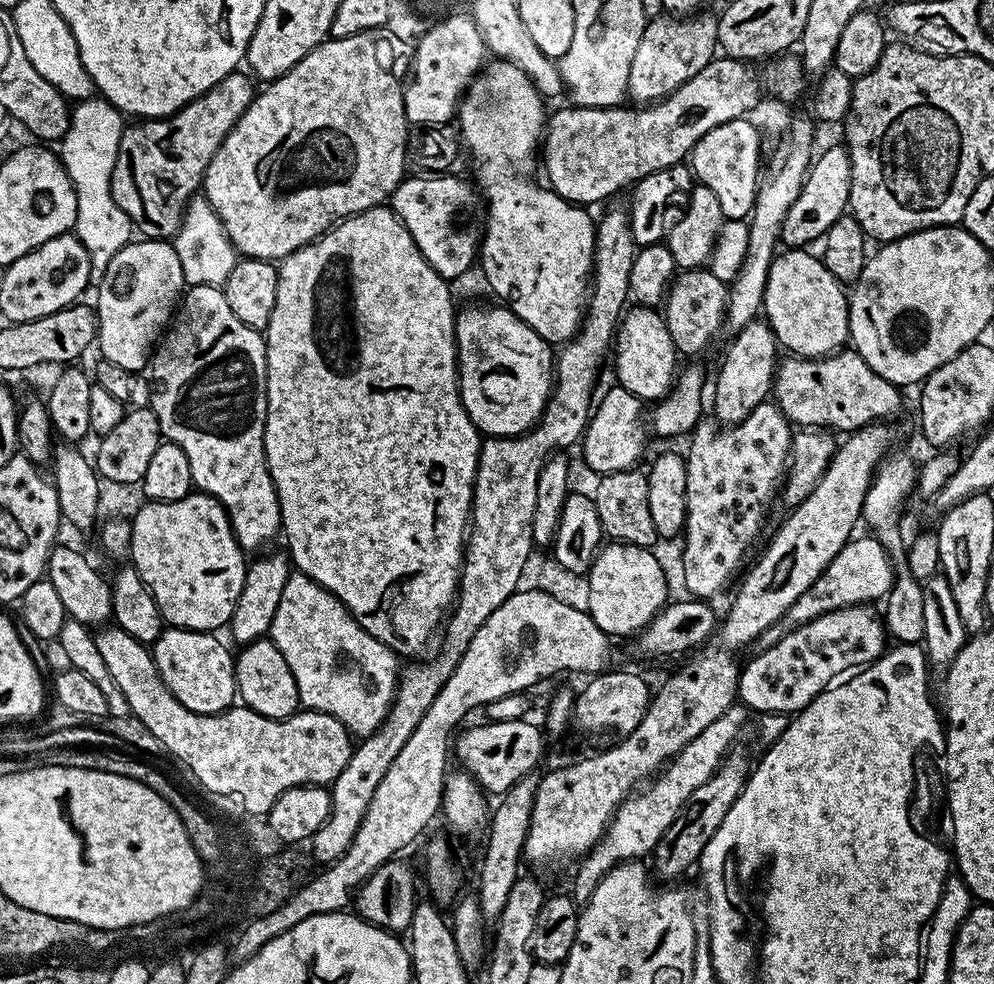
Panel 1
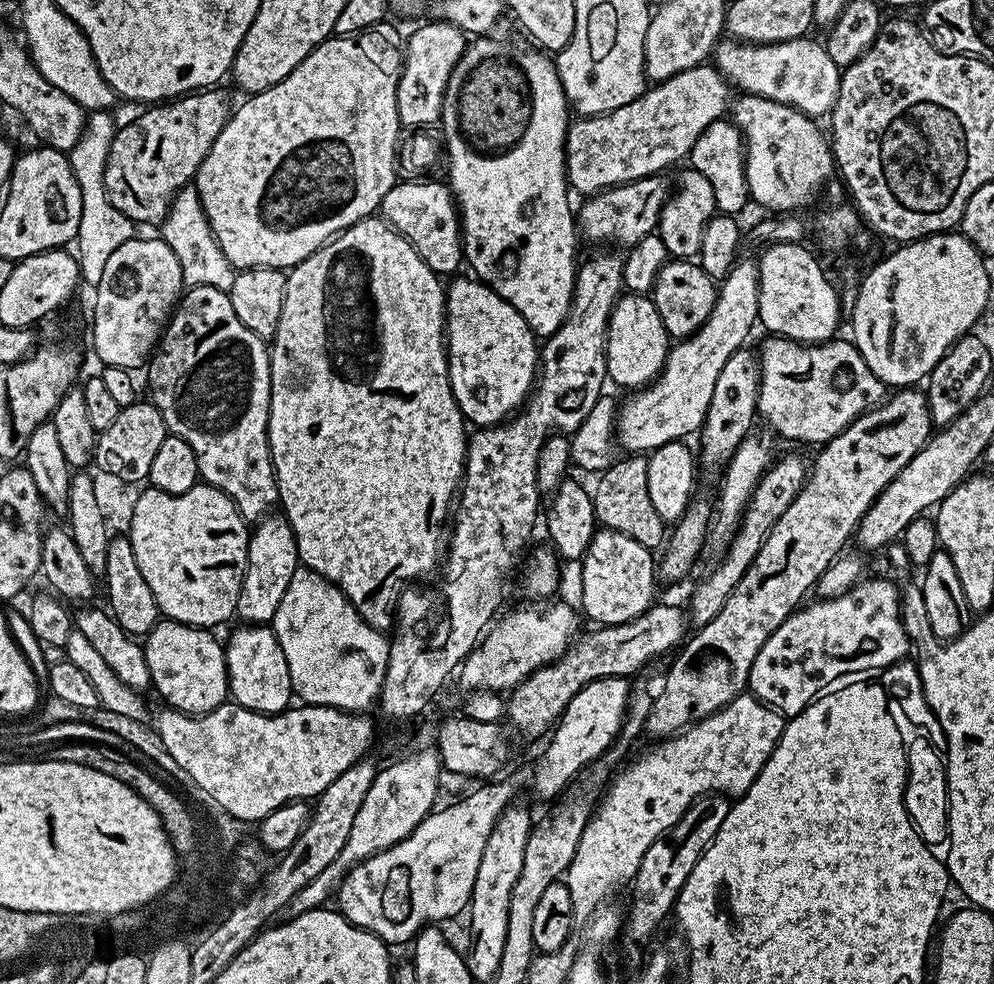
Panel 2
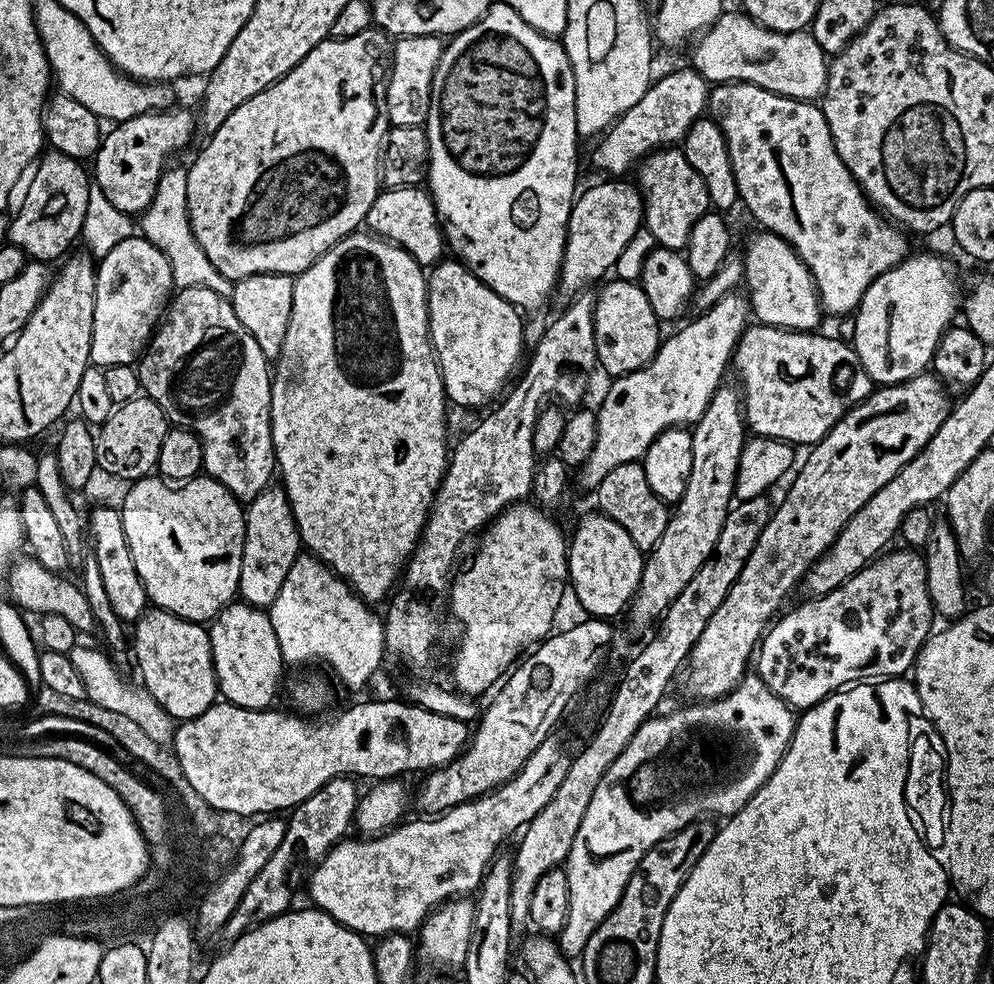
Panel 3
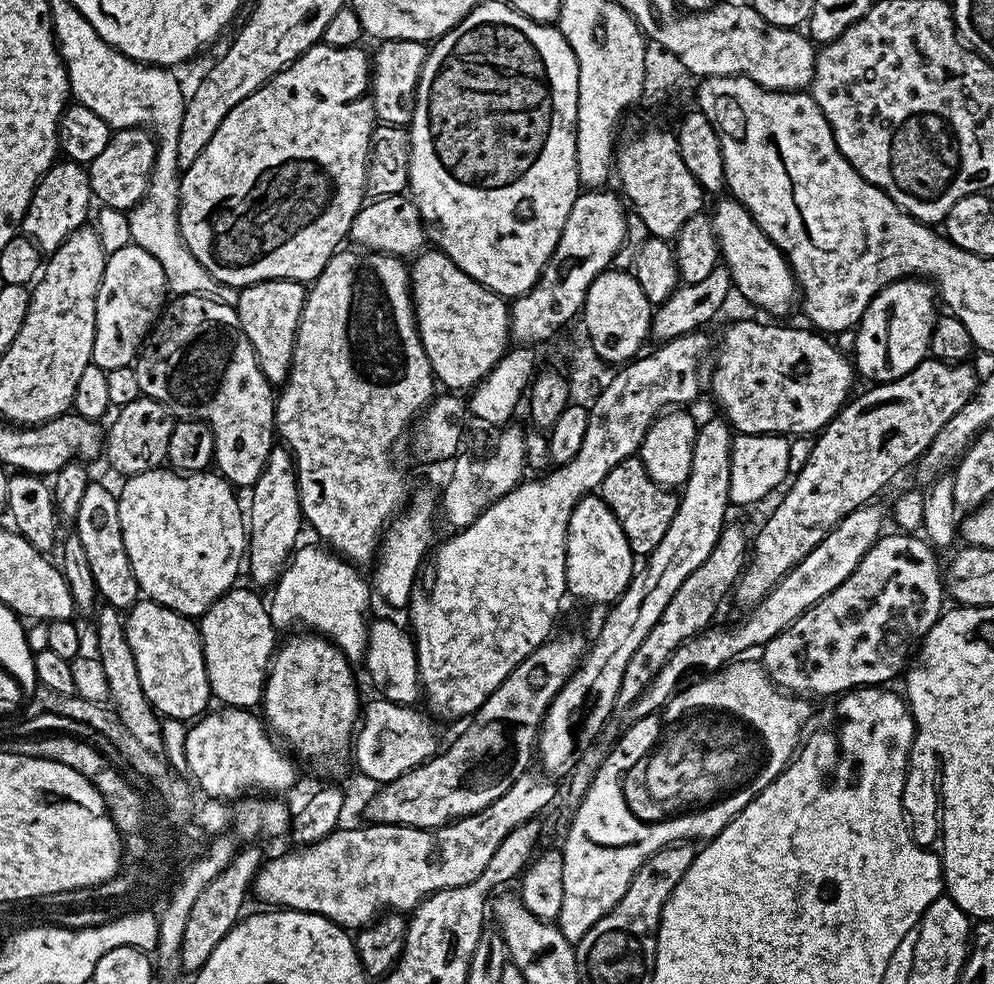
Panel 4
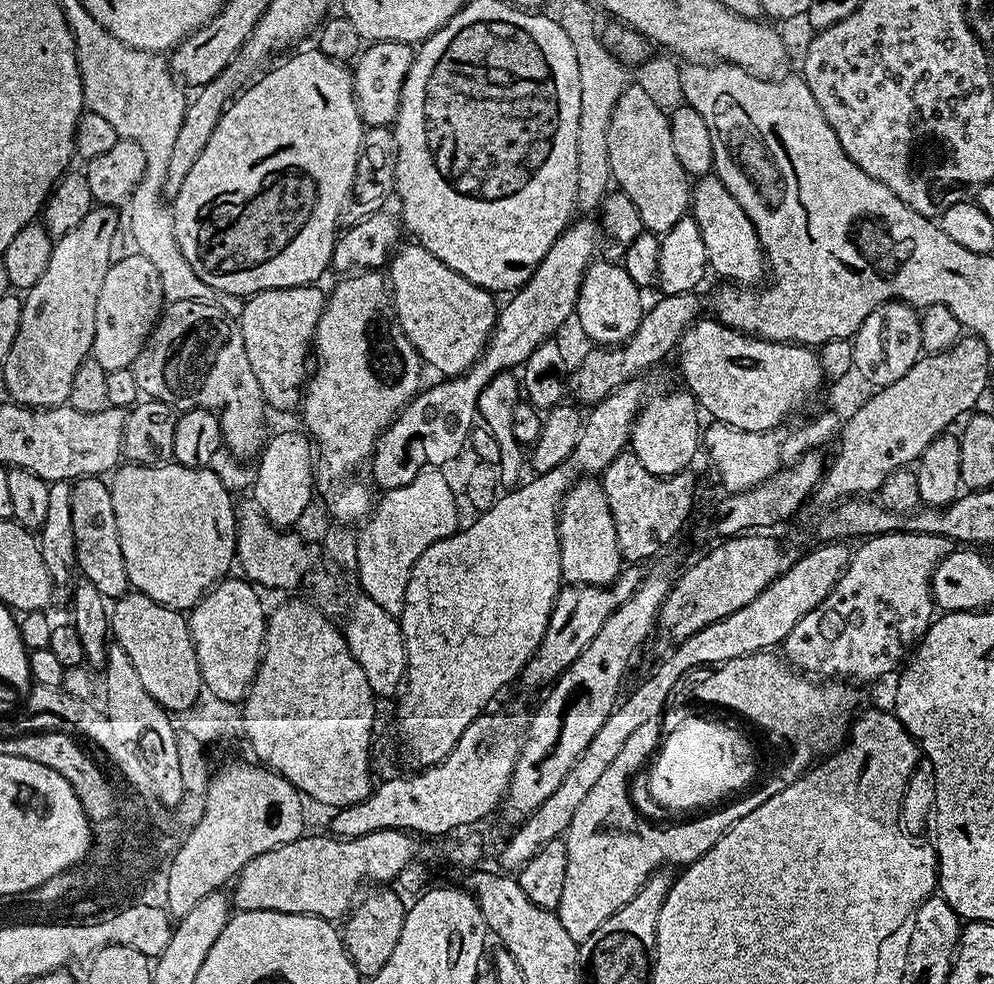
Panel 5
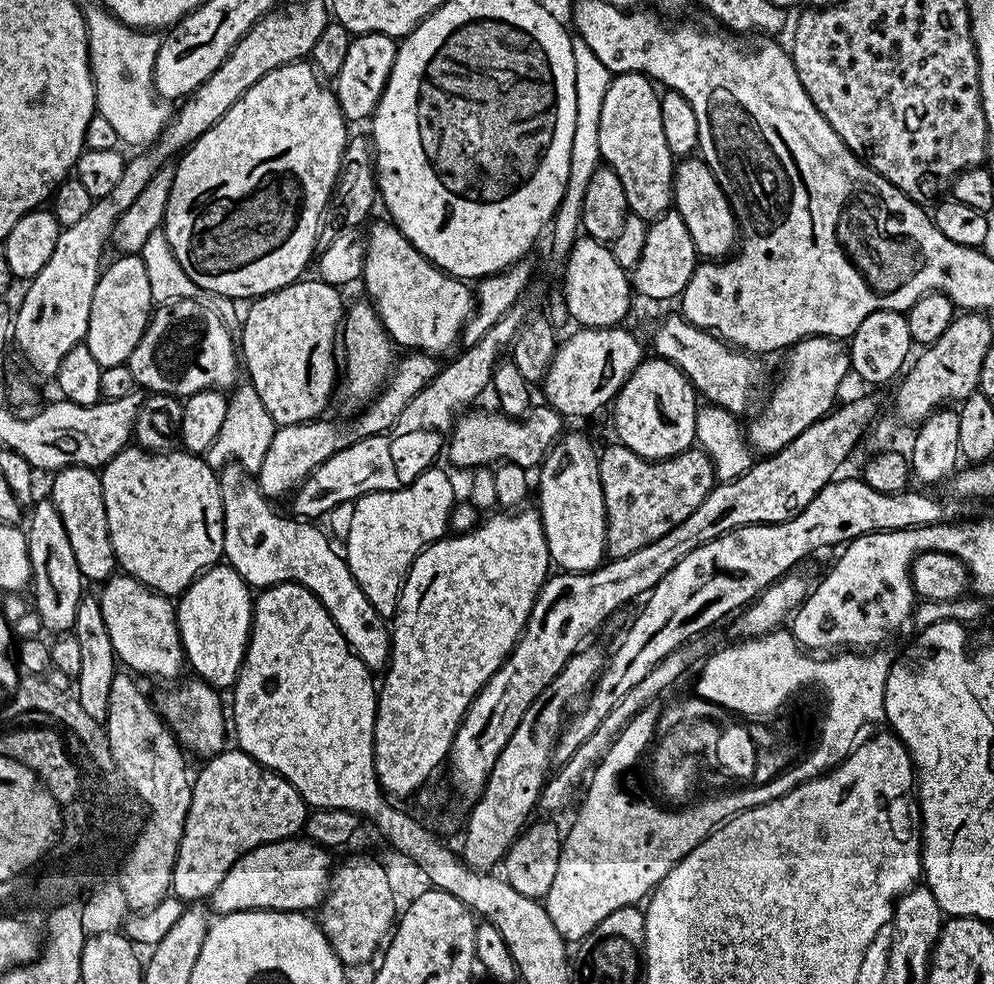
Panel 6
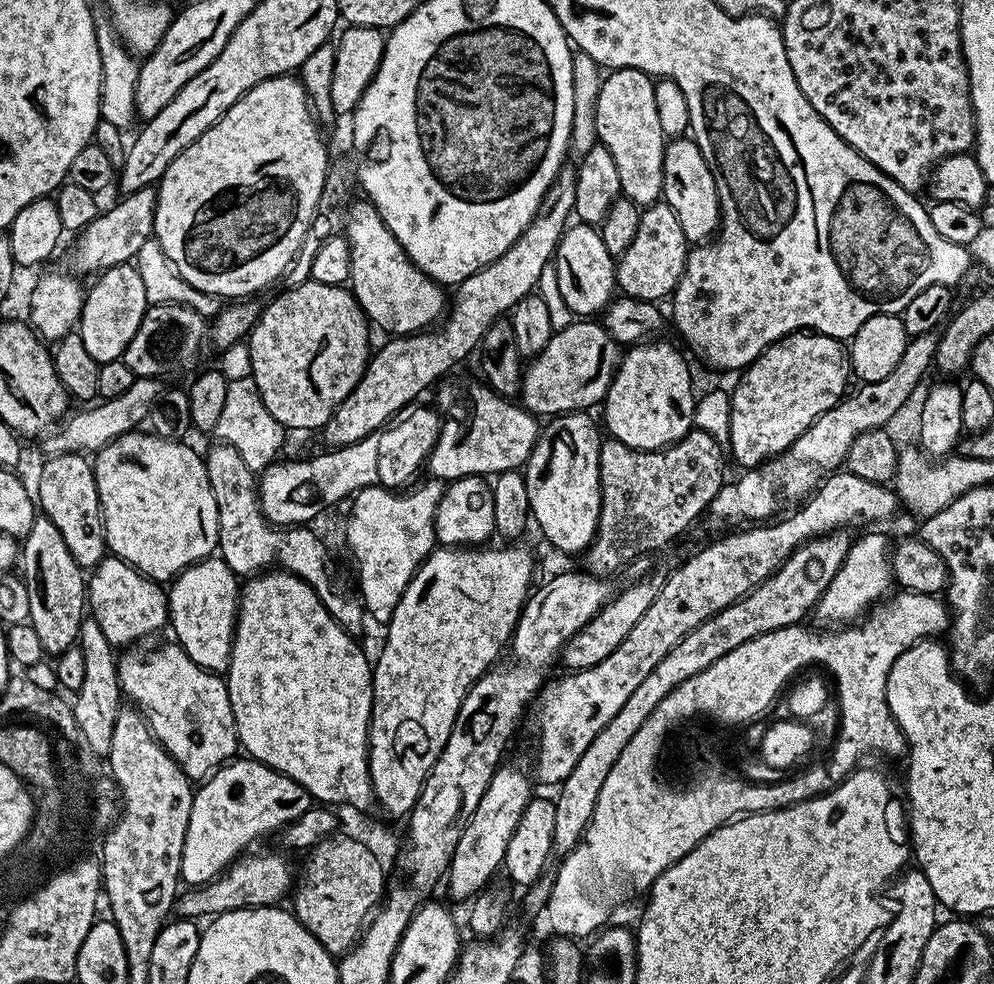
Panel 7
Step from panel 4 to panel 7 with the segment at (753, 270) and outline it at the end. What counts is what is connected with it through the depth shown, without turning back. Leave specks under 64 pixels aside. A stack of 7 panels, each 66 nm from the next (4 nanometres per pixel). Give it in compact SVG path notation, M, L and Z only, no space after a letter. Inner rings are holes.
M672 138L665 143L663 203L678 214L678 223L682 226L682 234L686 234L689 245L703 244L716 235L720 227L720 203L718 190L714 186L714 174L702 158L702 150L691 138Z

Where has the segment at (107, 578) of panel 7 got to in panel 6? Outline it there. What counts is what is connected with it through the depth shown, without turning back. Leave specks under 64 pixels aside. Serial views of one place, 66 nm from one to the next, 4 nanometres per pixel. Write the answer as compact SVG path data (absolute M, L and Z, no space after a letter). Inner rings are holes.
M114 574L110 579L103 581L101 588L104 589L98 592L98 599L102 606L102 619L106 622L106 630L110 634L111 644L114 645L117 661L125 669L141 677L158 676L162 680L170 680L180 671L185 671L184 647L180 645L180 631L176 625L176 606L169 597L152 591L127 574Z

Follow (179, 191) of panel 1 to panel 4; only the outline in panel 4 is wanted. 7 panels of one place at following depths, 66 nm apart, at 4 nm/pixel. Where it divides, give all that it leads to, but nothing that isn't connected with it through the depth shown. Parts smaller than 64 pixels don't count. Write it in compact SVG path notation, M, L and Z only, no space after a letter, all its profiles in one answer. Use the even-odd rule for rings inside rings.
M122 128L113 131L110 142L106 142L106 150L102 150L102 154L98 154L98 158L94 158L94 162L87 165L93 197L103 207L131 210L146 194L146 186L154 165L156 165L156 142L151 131L143 128Z

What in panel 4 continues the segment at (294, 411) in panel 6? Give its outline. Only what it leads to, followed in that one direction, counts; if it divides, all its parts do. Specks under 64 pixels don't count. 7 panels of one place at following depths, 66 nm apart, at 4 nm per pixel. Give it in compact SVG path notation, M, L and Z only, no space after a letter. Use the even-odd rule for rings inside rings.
M267 280L241 288L239 294L235 310L246 338L250 338L250 346L254 346L258 366L269 384L283 385L292 365L296 331L304 309L305 285L299 280Z

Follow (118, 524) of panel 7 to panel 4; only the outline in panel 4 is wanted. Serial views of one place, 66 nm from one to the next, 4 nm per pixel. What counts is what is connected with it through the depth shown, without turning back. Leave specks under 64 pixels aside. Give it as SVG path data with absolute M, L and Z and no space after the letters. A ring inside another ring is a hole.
M164 466L151 468L142 474L129 476L123 483L124 485L118 488L116 498L118 502L118 522L122 524L122 542L124 543L126 554L130 558L130 566L134 570L134 578L138 582L141 593L147 599L158 602L170 610L174 610L179 616L187 616L189 618L203 616L207 608L218 597L232 589L237 583L236 575L242 572L242 557L246 552L246 516L242 511L242 504L236 501L235 494L237 495L237 493L234 491L233 485L229 484L223 476L212 470L181 474L175 470L169 470Z

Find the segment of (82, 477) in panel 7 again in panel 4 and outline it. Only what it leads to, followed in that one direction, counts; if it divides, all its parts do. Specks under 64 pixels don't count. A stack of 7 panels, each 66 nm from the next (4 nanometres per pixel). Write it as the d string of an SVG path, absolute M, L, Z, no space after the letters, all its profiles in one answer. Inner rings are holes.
M89 482L86 492L82 494L82 500L78 502L78 510L74 517L74 535L78 542L82 542L82 550L86 550L90 574L94 574L97 597L112 608L127 610L141 599L142 593L122 542L122 524L118 522L116 498L117 493L113 489L111 492L104 484Z

